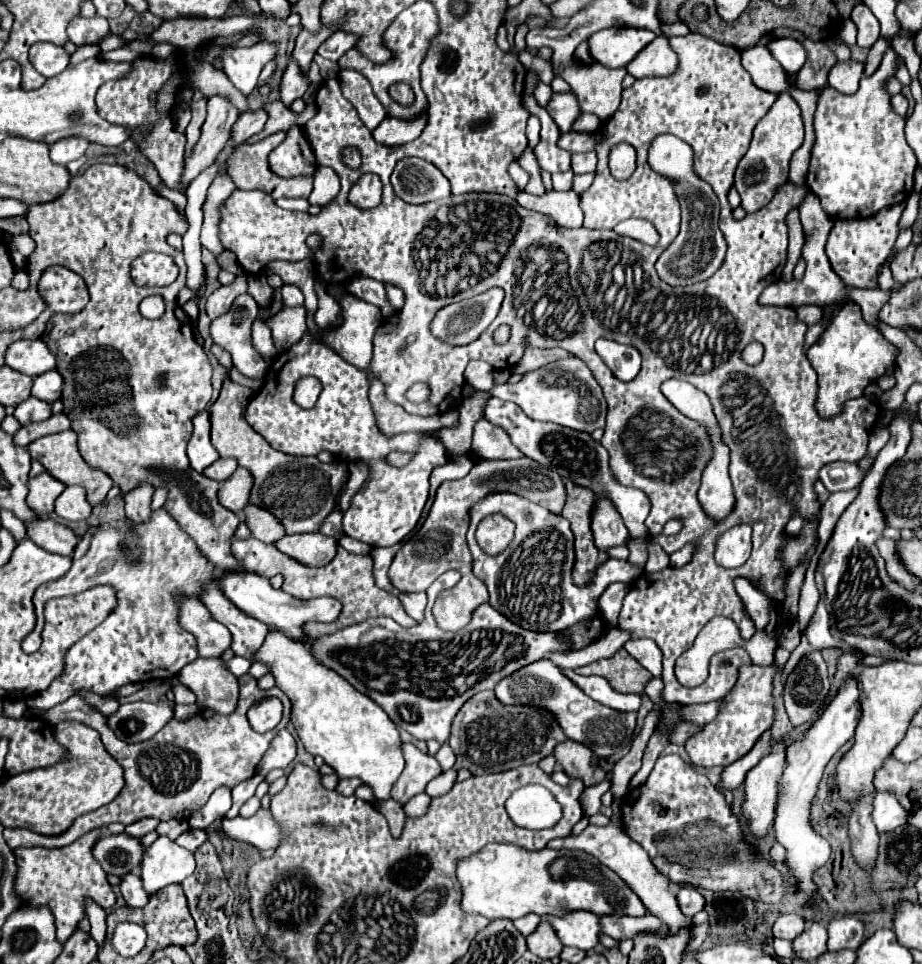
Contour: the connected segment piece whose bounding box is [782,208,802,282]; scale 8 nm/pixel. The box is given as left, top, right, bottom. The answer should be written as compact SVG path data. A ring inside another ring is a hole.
M792 208L786 216L786 224L788 224L788 258L786 258L786 266L782 270L782 280L792 280L792 270L796 266L796 262L800 260L800 248L802 248L802 226L800 226L800 218L798 218L798 210Z

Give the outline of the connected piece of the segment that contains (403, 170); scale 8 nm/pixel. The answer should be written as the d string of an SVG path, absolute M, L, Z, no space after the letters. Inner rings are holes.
M422 158L400 160L390 181L396 196L408 204L426 204L452 196L446 176Z

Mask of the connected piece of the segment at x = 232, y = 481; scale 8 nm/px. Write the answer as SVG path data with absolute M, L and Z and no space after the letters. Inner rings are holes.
M238 468L228 480L220 484L218 500L224 508L232 510L234 514L240 514L242 508L248 504L252 488L252 474L246 468Z

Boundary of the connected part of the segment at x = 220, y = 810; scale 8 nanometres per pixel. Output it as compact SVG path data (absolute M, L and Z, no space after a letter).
M218 788L210 796L206 806L190 816L188 824L190 824L190 828L206 828L216 818L222 818L228 810L230 810L230 790L228 788Z

